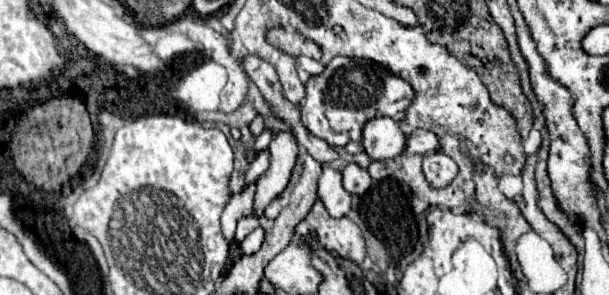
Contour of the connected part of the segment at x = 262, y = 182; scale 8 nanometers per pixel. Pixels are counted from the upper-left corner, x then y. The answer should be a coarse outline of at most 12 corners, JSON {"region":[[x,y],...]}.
{"region":[[290,130],[270,142],[270,168],[258,178],[256,216],[286,188],[300,144]]}

